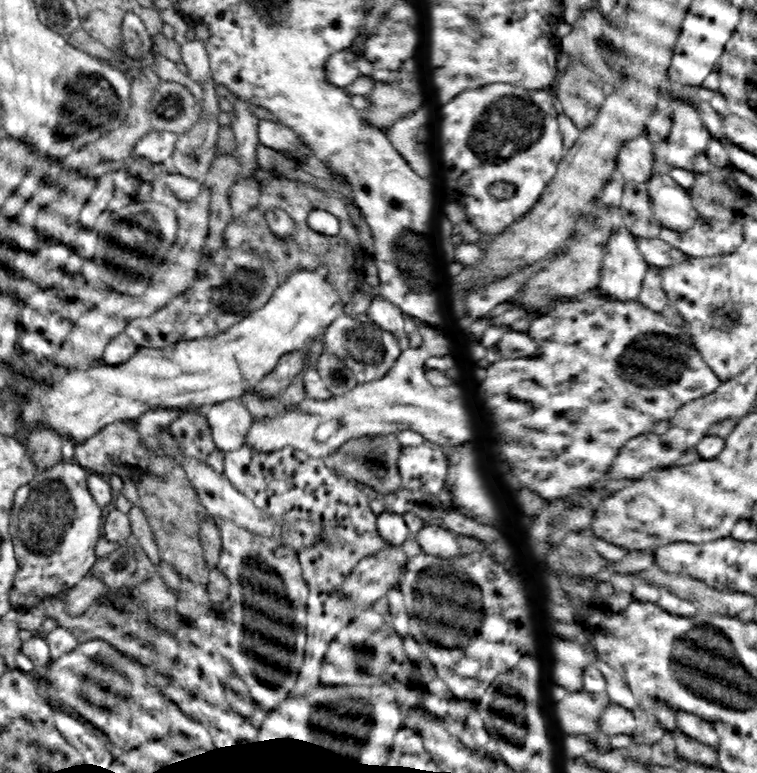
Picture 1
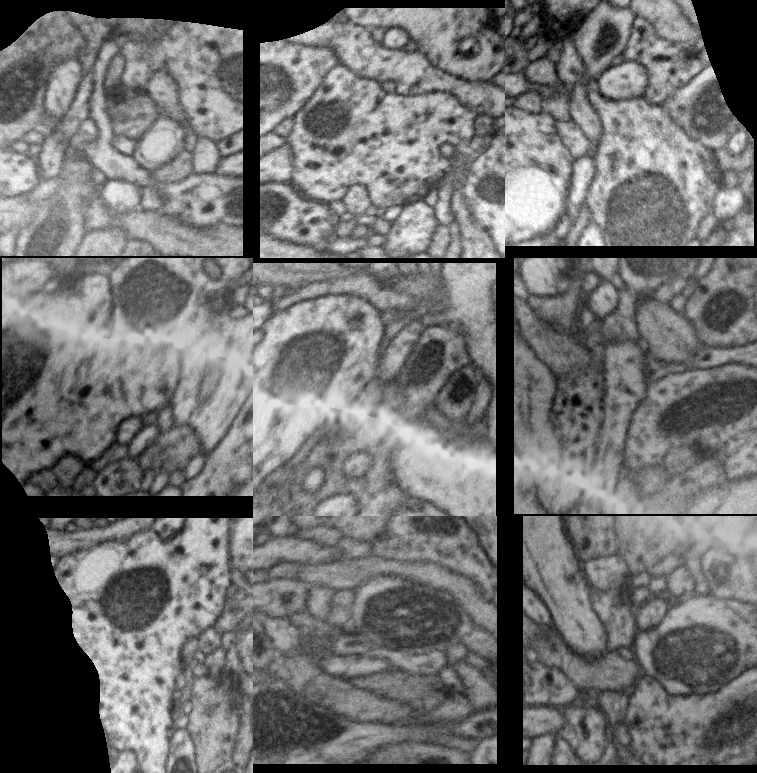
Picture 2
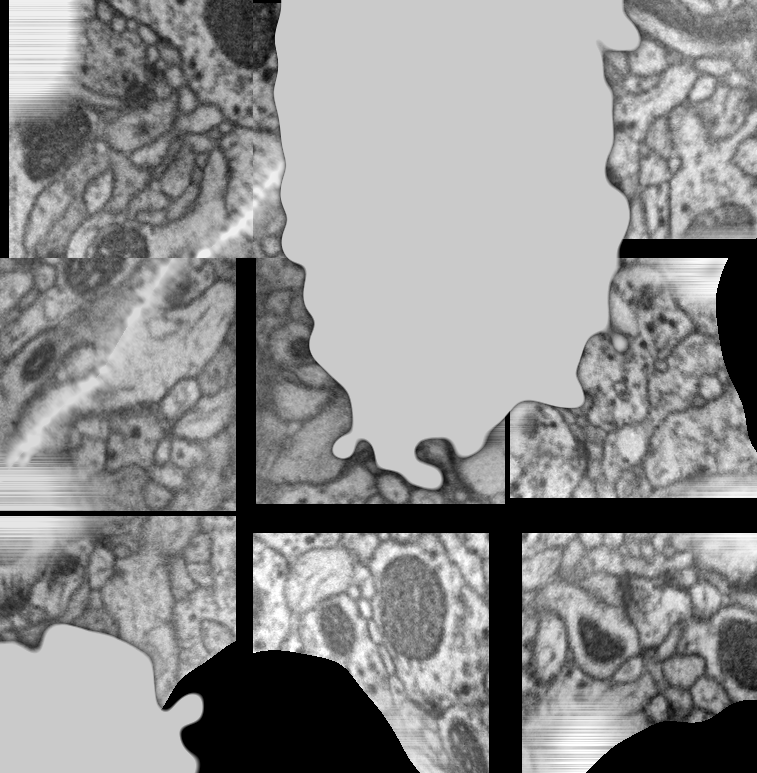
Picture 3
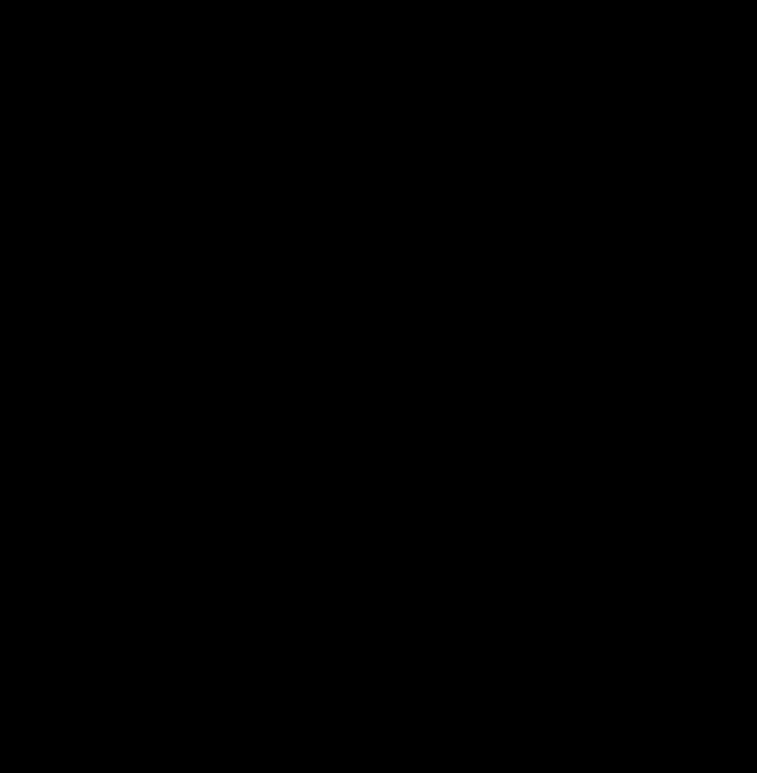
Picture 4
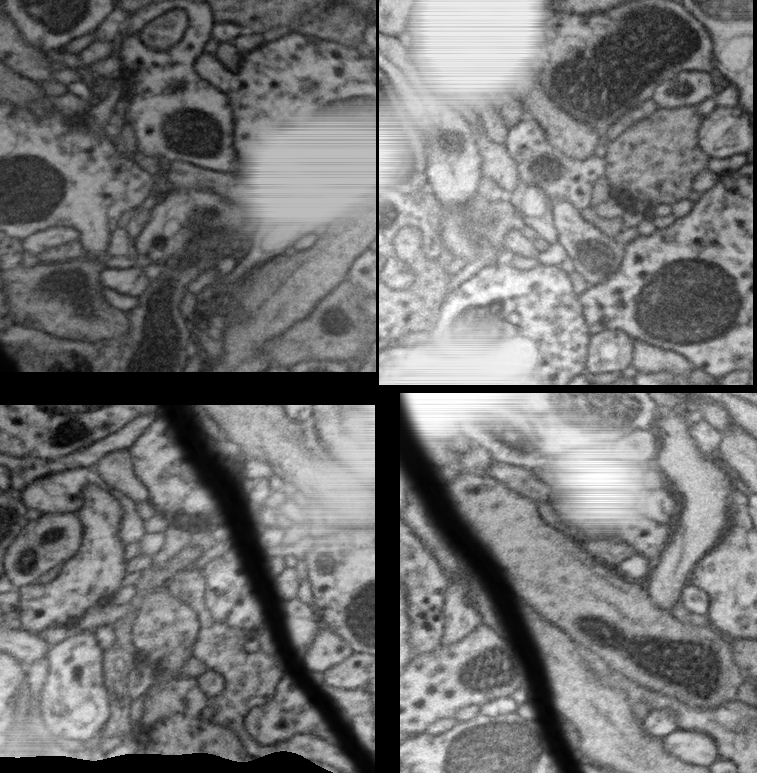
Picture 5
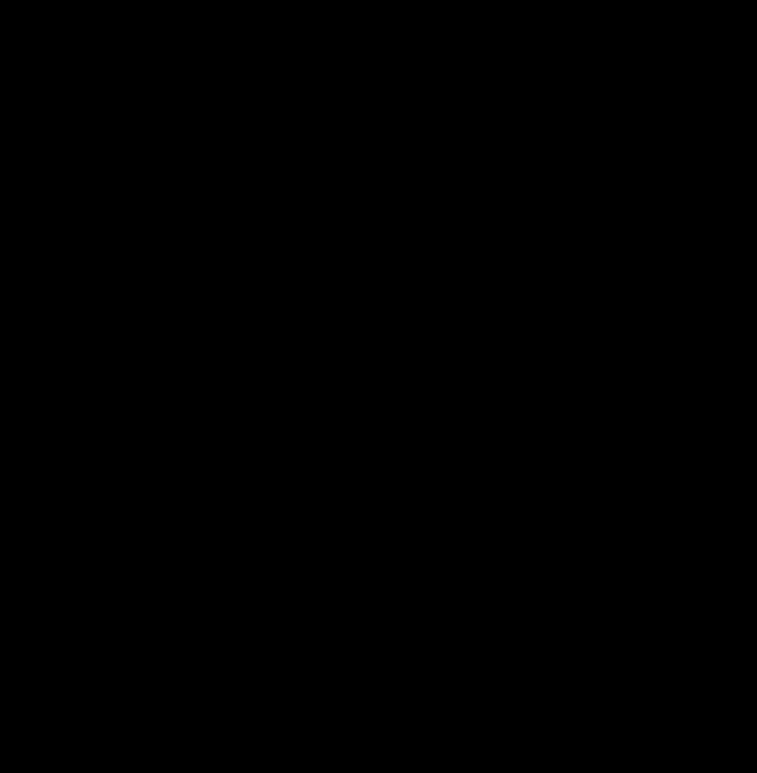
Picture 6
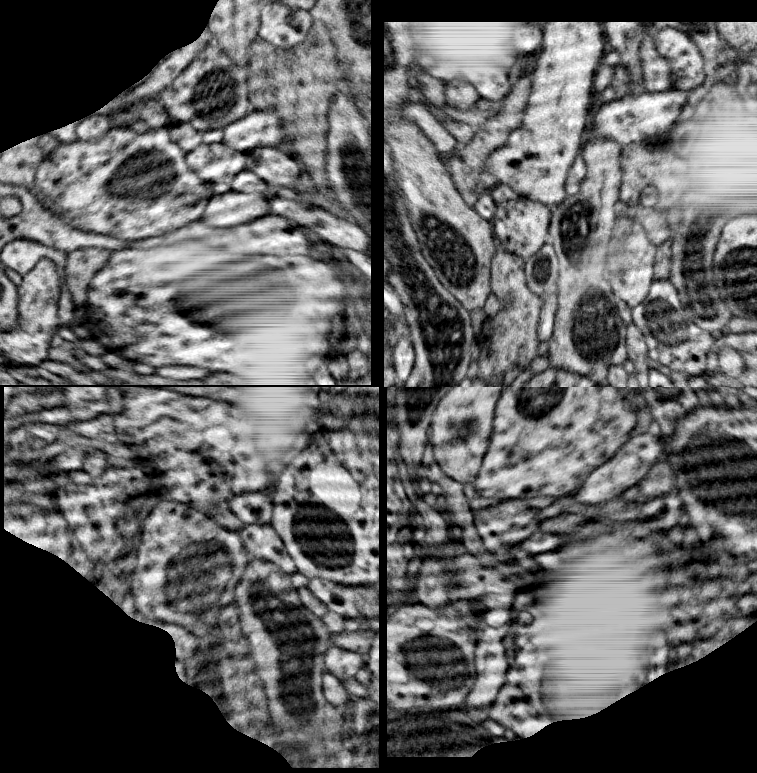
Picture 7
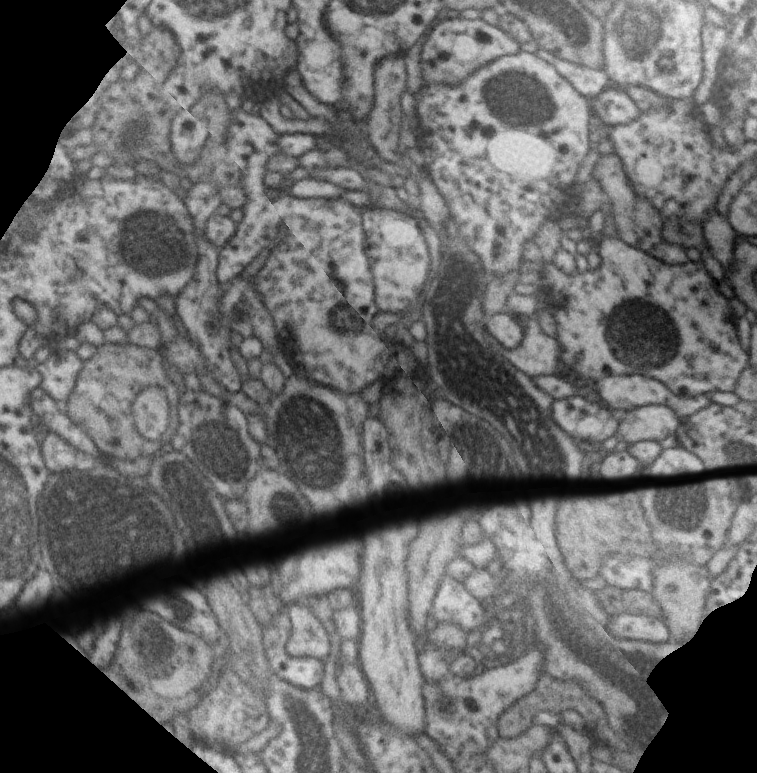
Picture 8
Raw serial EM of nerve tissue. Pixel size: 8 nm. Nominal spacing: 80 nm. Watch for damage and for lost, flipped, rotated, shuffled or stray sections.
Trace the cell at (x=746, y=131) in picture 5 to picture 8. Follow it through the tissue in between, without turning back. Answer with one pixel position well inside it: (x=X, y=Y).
(x=57, y=377)

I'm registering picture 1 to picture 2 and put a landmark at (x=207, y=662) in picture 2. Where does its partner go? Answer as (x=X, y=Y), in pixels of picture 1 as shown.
(x=175, y=41)

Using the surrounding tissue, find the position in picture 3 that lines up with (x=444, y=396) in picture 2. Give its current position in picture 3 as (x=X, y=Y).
(x=301, y=333)

